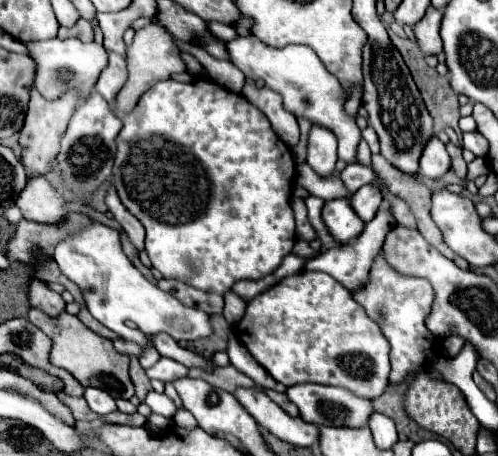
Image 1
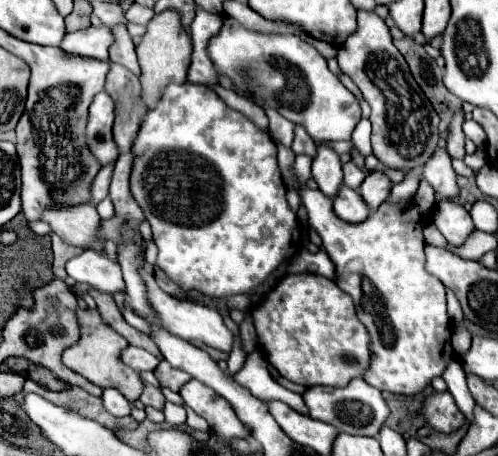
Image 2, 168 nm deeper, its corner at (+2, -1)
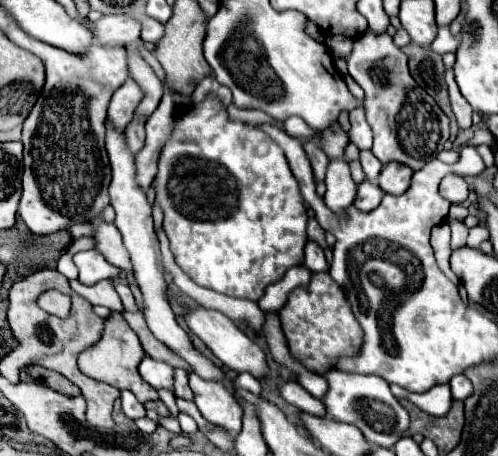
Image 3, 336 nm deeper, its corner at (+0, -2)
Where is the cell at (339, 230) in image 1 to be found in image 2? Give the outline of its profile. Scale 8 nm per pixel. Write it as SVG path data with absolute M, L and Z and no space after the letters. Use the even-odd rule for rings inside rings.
M342 186L342 188L340 188L340 194L338 194L338 198L334 200L334 210L336 210L336 214L338 214L342 220L348 220L348 222L352 222L352 224L366 220L368 214L370 214L370 210L368 210L364 198L362 198L356 190L352 190L352 188L348 188L348 186Z

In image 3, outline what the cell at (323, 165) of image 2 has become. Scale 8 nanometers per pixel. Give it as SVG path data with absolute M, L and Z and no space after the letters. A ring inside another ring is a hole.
M330 159L326 171L326 195L324 201L334 213L344 213L356 197L356 183L350 177L350 167L344 159Z

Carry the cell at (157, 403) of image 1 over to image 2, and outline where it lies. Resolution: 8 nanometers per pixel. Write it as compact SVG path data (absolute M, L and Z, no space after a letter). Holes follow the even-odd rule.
M166 402L164 414L166 414L166 422L170 426L174 426L174 428L176 426L182 426L186 422L186 410L184 410L184 406L176 406L172 402Z

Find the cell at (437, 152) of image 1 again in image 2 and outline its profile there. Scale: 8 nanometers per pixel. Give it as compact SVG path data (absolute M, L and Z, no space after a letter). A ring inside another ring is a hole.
M436 150L434 156L428 160L428 164L424 166L424 180L428 180L440 196L448 200L458 198L460 190L456 184L456 172L450 164L450 156L446 150Z

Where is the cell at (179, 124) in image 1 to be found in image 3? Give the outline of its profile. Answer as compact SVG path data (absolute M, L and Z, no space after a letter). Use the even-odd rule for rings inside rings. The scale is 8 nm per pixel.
M214 93L206 95L204 101L200 103L190 103L190 109L186 113L176 113L174 115L174 123L172 123L172 133L166 141L166 145L160 151L158 157L158 173L152 181L154 191L156 191L156 203L162 207L164 213L164 233L170 241L170 251L174 255L174 261L178 263L178 267L200 287L230 295L230 297L240 297L240 299L250 299L250 301L258 301L264 295L264 289L278 281L290 267L294 265L302 265L304 261L304 245L308 241L306 237L306 223L308 223L308 215L304 209L304 201L300 197L298 191L298 183L286 163L286 157L282 153L282 149L258 127L258 125L250 125L244 121L234 121L228 117L226 107L222 103L218 103L218 97Z

